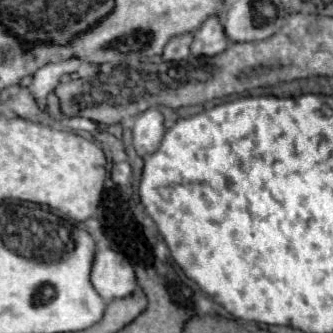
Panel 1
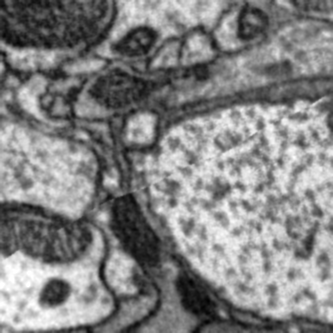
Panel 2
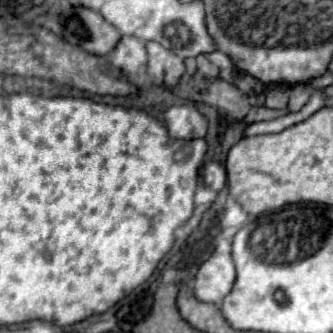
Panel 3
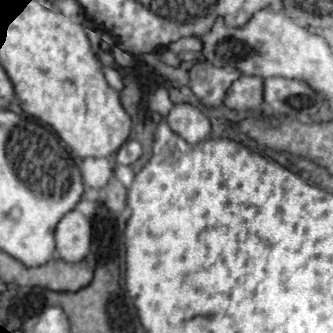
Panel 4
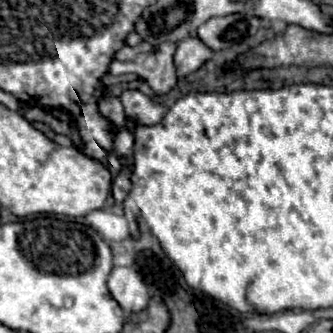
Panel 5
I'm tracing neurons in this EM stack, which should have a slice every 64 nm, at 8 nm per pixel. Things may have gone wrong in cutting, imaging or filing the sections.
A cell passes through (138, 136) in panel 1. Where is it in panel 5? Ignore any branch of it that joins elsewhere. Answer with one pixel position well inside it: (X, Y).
(141, 109)

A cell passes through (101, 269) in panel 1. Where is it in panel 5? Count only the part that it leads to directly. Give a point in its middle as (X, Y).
(128, 289)

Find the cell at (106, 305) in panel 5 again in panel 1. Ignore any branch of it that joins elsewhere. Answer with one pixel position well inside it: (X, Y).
(24, 273)

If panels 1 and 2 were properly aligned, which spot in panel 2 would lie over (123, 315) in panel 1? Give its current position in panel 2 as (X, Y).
(131, 312)

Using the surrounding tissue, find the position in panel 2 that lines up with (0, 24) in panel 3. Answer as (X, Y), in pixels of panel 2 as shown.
(324, 27)

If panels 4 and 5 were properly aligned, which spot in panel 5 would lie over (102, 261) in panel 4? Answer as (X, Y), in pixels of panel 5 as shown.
(164, 291)

